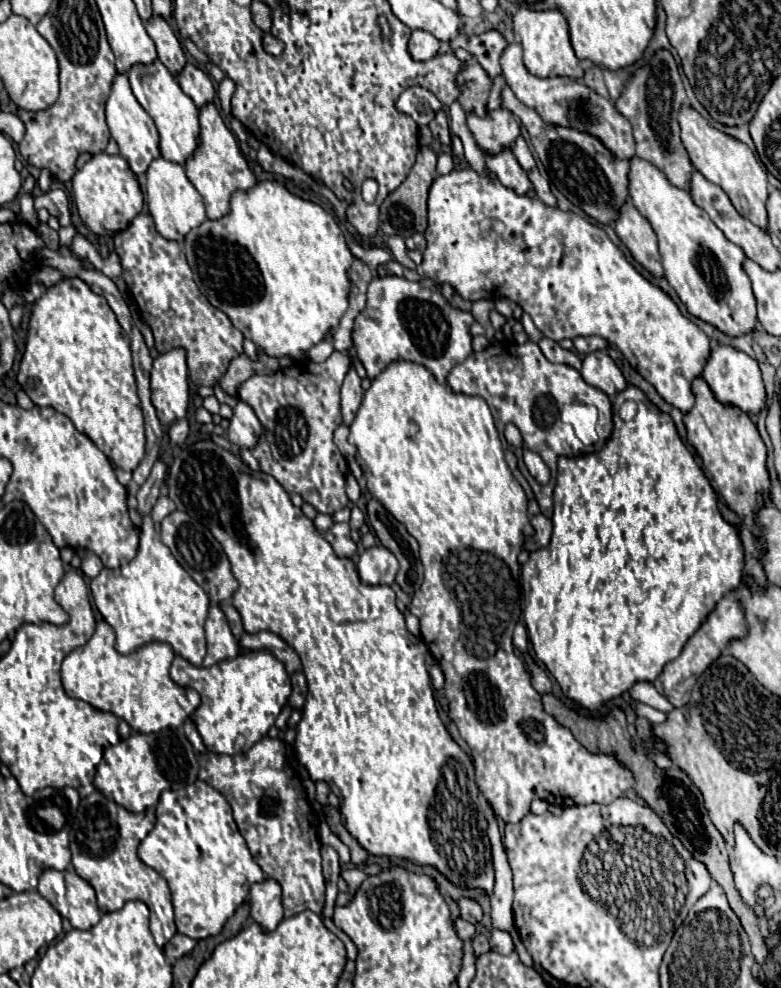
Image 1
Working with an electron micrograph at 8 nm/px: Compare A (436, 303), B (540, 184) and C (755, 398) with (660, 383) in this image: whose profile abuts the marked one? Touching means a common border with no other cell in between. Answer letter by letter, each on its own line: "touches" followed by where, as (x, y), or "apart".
A: touches (431, 279)
B: touches (544, 202)
C: touches (707, 359)

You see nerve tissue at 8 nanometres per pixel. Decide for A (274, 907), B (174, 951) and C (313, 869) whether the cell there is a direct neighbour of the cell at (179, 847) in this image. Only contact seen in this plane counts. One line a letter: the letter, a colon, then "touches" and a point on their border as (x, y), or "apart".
A: touches (251, 885)
B: touches (188, 936)
C: touches (236, 824)

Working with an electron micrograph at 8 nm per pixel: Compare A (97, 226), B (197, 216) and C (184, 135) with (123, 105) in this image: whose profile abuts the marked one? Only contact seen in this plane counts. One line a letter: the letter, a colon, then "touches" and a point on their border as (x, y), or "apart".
A: touches (128, 164)
B: touches (150, 162)
C: touches (146, 113)

